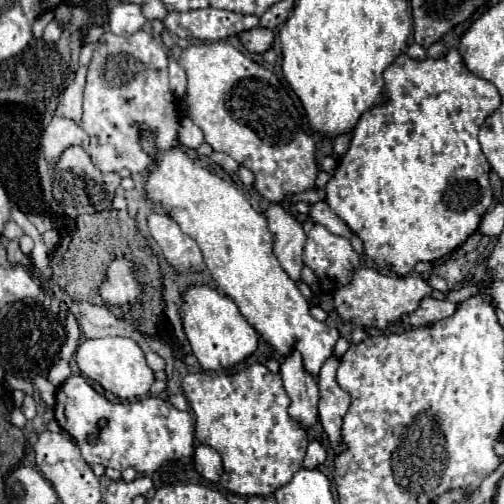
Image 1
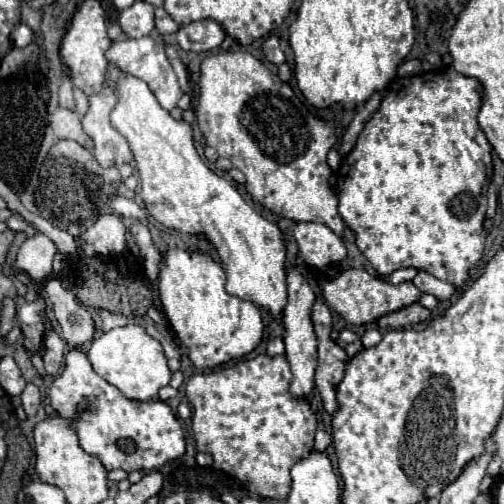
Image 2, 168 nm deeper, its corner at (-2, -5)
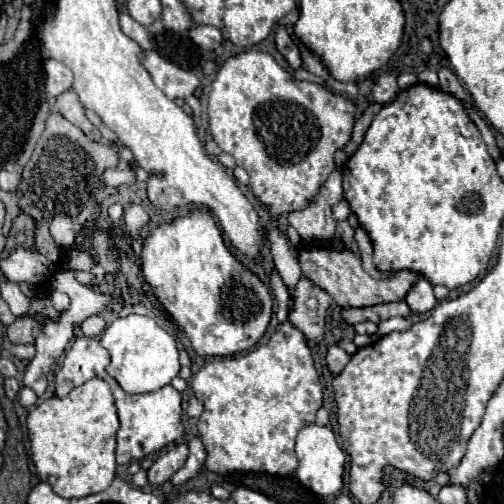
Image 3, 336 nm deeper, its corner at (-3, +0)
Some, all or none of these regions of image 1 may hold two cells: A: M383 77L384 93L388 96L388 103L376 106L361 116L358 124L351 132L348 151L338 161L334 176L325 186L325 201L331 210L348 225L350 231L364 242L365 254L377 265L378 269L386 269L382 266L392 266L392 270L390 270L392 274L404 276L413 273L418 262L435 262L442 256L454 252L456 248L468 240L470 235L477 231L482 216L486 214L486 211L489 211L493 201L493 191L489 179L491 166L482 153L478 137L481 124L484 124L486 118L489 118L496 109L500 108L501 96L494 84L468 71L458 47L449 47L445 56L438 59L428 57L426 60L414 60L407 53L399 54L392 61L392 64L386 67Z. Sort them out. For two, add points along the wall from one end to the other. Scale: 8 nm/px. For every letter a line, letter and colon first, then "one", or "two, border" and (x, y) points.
A: one

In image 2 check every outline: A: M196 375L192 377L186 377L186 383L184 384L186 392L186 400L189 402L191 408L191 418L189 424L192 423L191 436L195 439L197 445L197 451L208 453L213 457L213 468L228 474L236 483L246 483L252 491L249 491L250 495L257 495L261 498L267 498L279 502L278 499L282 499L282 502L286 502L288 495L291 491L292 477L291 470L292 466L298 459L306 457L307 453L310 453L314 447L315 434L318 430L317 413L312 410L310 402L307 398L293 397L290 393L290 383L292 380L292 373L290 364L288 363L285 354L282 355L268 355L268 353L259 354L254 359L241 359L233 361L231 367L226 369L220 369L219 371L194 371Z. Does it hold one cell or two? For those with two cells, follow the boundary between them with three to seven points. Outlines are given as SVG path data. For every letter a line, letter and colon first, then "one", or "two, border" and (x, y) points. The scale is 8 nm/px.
A: one

